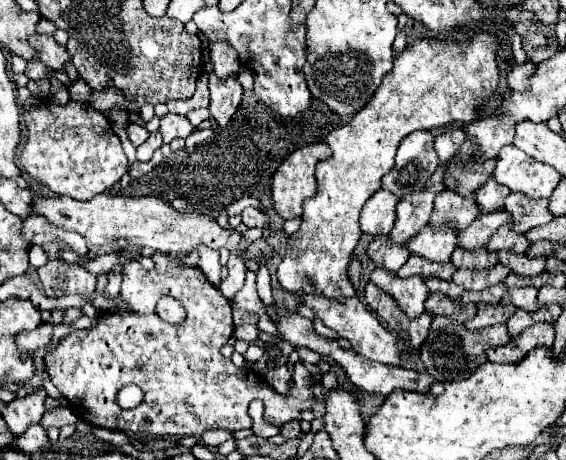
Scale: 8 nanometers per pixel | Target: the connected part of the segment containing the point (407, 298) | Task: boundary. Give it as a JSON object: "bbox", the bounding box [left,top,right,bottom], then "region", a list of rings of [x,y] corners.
{"bbox":[371,269,431,319],"region":[[[375,269],[371,273],[371,281],[379,289],[383,289],[389,297],[393,297],[409,319],[415,319],[423,313],[423,303],[431,293],[427,291],[427,285],[423,279],[415,279],[415,277],[399,279],[397,275],[383,269]]]}

